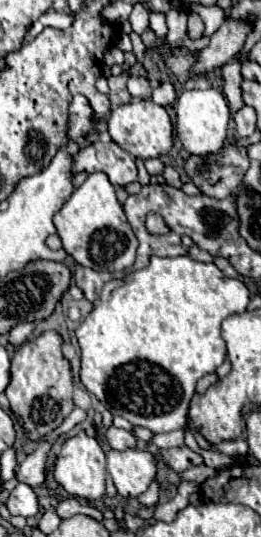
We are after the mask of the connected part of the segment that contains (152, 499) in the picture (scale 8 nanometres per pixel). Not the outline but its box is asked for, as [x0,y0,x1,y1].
[138,481,161,506]

